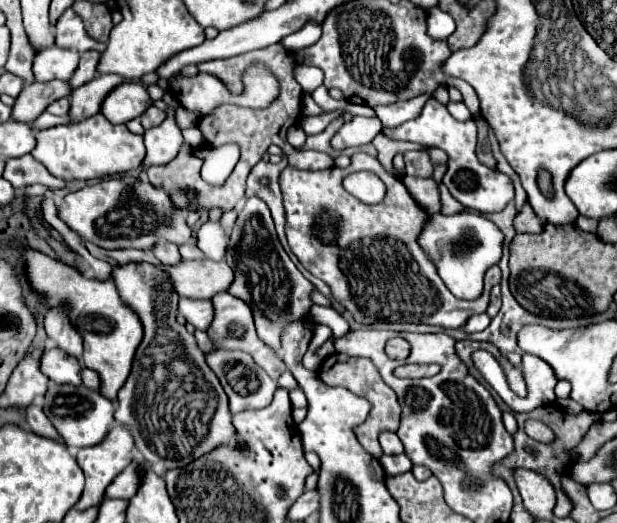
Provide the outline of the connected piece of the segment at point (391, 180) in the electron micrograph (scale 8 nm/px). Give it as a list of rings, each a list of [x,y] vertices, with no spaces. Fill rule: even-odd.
[[[356,153],[346,169],[300,171],[286,167],[278,183],[286,209],[286,237],[292,253],[314,277],[328,283],[334,299],[350,311],[358,323],[426,323],[458,329],[468,317],[486,311],[490,289],[500,283],[498,265],[486,271],[484,293],[478,299],[456,299],[416,243],[422,225],[428,221],[426,211],[410,197],[400,179],[384,171],[376,157]],[[354,171],[374,171],[384,181],[386,197],[382,203],[366,205],[342,187],[344,177]]]

